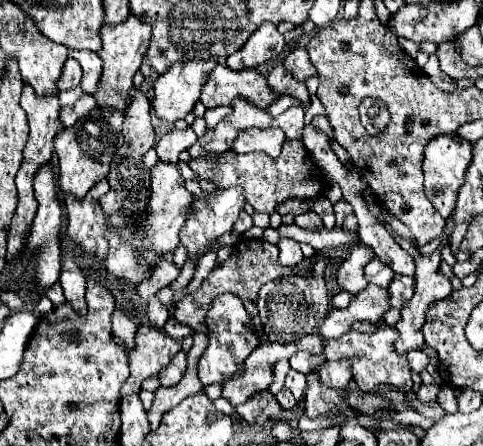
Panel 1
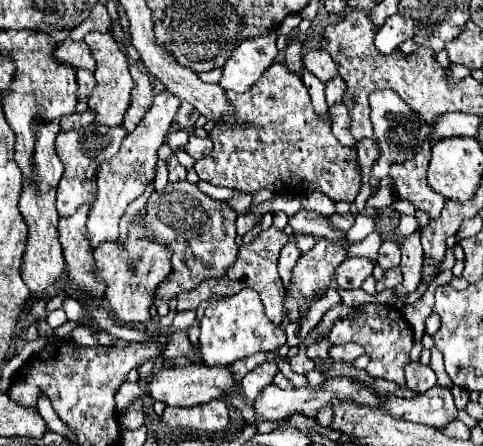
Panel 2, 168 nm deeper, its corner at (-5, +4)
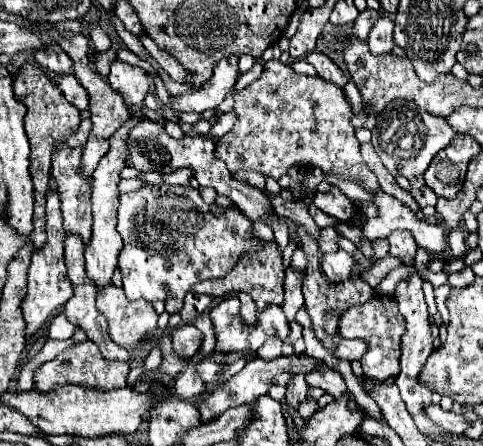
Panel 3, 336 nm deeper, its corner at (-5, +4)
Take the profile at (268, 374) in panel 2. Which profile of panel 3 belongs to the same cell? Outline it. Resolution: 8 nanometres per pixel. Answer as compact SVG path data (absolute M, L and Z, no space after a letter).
M274 338L274 340L268 340L268 344L264 344L264 346L256 352L256 356L262 358L262 360L270 360L270 358L280 356L280 350L282 350L282 342Z

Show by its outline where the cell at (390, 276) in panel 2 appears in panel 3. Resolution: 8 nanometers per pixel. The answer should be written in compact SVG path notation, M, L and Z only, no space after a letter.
M388 254L388 256L384 256L382 260L376 260L376 262L372 264L370 272L366 272L362 278L376 290L376 288L380 286L380 282L382 282L394 268L398 268L398 266L402 266L402 262Z

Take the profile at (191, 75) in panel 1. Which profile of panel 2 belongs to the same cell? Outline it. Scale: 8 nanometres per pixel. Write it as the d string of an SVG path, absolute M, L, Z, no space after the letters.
M168 90L156 94L154 104L146 112L146 116L138 122L136 130L126 134L126 138L120 146L120 152L114 158L104 160L100 164L98 174L96 174L98 196L96 196L96 202L90 210L88 222L86 222L88 240L90 240L92 250L96 250L104 242L116 242L118 240L118 220L126 212L126 206L132 200L136 200L146 190L148 182L154 178L156 150L160 148L160 144L166 142L166 136L170 132L170 126L174 122L174 116L176 116L176 110L180 108L180 104L182 102L176 96L172 96L172 92L168 92Z

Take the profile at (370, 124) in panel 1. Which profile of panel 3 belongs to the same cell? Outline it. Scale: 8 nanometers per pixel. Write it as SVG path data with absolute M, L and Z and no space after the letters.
M392 100L388 106L376 116L376 128L372 130L372 144L382 158L384 166L392 172L392 176L400 174L408 180L414 180L422 176L430 164L430 160L446 148L454 140L456 132L452 132L452 126L446 122L446 118L432 116L418 108L416 104L408 100Z

